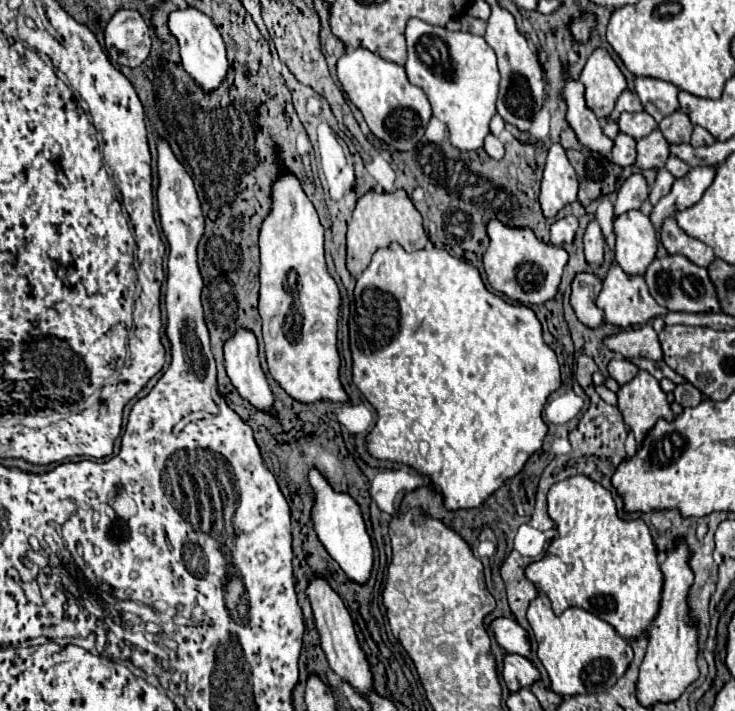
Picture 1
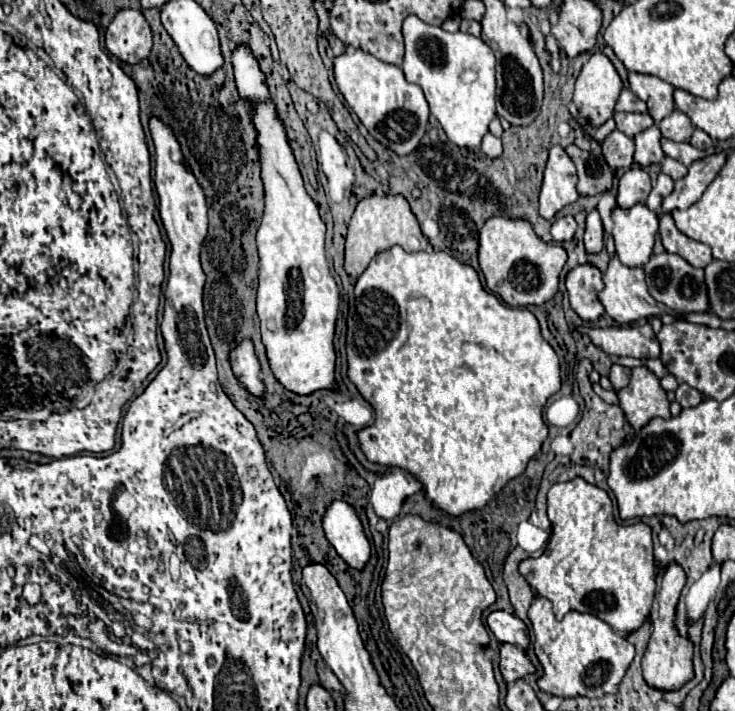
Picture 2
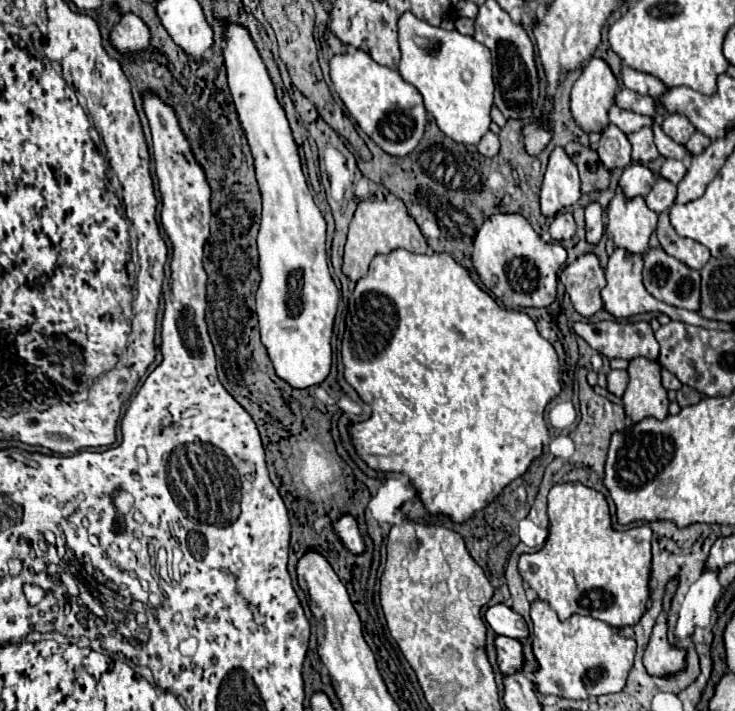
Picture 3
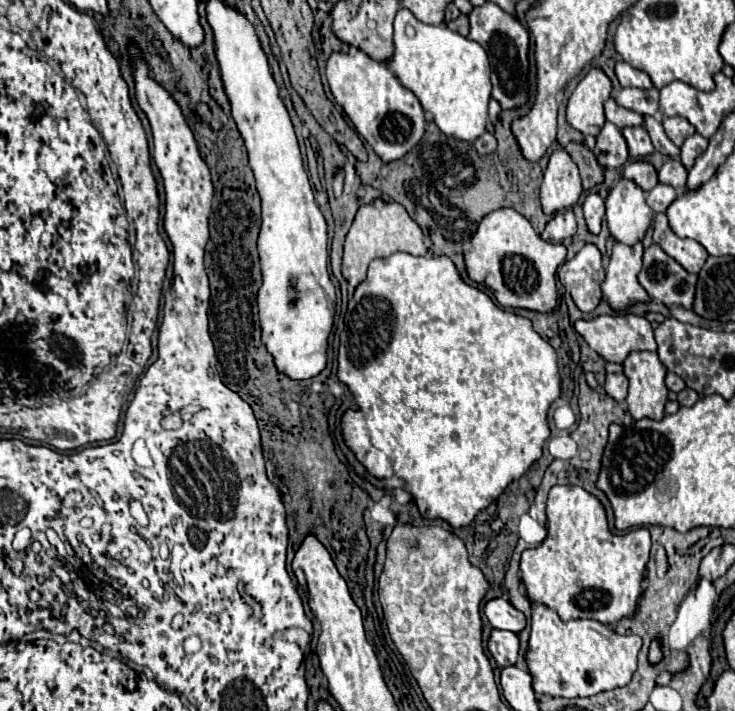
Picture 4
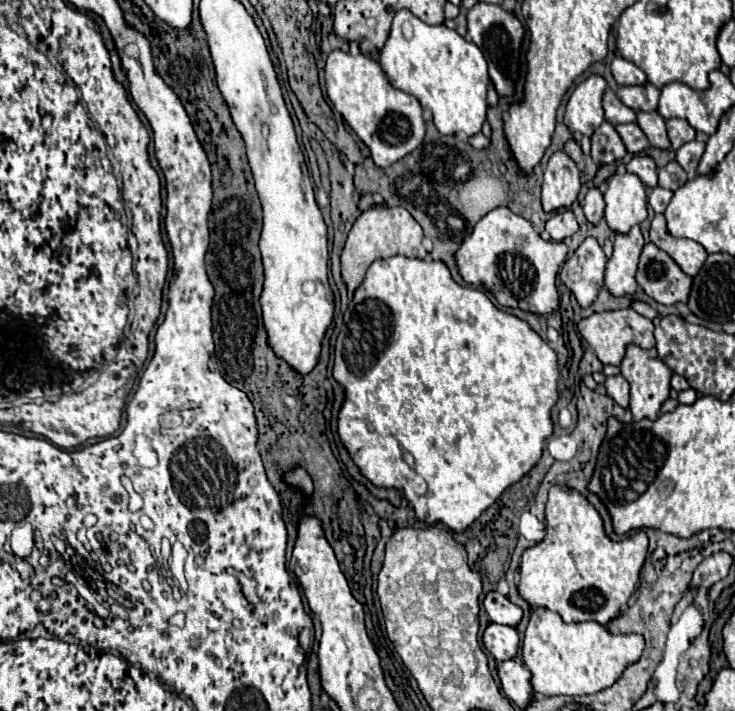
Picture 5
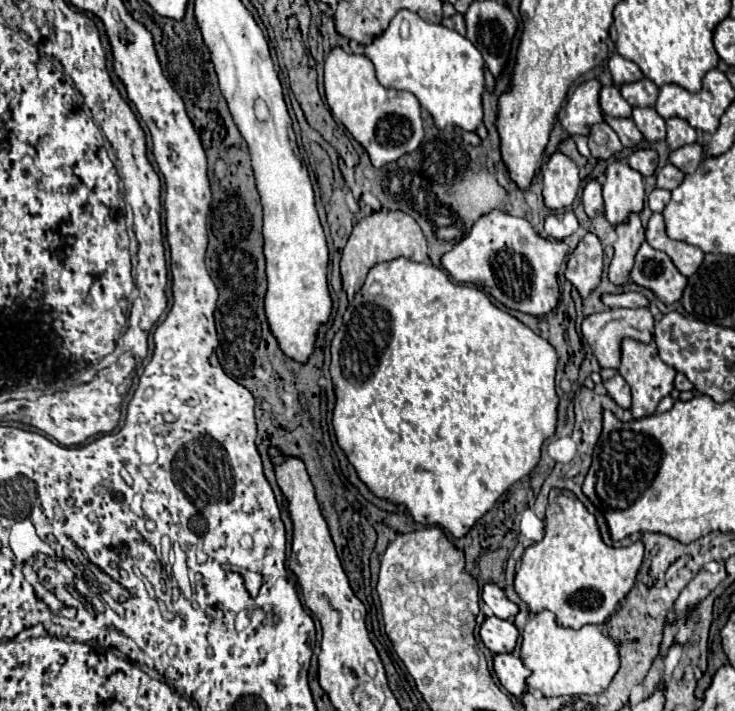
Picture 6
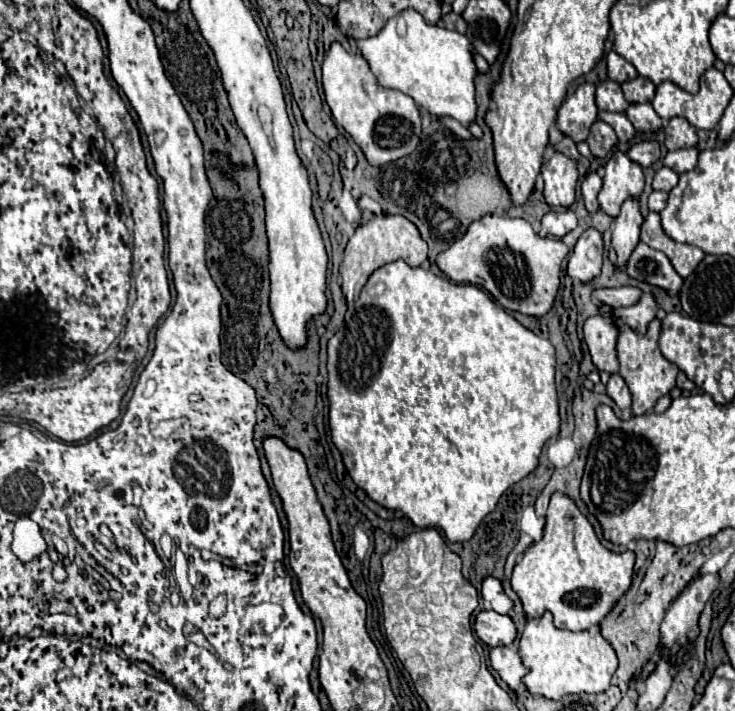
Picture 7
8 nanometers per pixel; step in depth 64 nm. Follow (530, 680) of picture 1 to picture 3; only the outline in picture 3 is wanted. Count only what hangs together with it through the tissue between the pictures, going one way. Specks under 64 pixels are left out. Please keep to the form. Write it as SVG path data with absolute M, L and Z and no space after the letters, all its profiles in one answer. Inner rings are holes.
M498 636L496 638L496 650L498 650L498 666L504 676L510 676L512 672L520 672L524 666L524 654L522 644L514 638Z

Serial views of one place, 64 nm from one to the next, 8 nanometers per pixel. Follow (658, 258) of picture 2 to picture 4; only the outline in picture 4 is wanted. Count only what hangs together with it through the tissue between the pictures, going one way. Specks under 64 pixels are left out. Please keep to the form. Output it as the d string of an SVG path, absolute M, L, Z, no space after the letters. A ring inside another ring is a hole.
M658 244L644 250L644 268L638 280L656 302L692 308L698 276L686 272Z

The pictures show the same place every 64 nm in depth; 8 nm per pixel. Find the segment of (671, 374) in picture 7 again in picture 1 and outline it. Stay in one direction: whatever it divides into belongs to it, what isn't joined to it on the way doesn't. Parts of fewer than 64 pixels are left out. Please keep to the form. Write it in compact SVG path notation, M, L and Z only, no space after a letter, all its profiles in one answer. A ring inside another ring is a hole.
M642 370L634 380L620 388L618 408L624 416L624 422L634 432L638 446L640 440L644 440L644 436L654 428L654 424L660 418L664 420L676 418L674 412L670 410L670 404L658 380L650 376L646 370Z

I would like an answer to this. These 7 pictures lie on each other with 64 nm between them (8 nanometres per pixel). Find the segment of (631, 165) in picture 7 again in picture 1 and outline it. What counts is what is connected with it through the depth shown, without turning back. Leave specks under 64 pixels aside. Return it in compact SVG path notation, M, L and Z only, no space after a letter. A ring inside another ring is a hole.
M630 210L614 220L616 264L628 276L642 276L656 258L658 240L650 218L640 210Z

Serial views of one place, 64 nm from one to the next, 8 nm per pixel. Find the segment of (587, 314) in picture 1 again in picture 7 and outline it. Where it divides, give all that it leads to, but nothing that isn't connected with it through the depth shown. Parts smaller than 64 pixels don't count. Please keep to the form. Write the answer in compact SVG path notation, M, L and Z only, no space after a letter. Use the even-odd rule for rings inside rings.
M588 228L576 242L574 252L568 260L568 276L578 282L590 282L600 274L602 268L602 256L604 256L604 242L598 230Z

